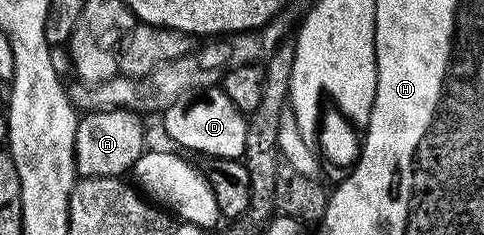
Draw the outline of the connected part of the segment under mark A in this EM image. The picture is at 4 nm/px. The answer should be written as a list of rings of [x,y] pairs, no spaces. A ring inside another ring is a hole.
[[[91,111],[82,114],[75,129],[75,165],[78,176],[111,179],[132,172],[147,147],[141,119],[142,116],[135,111]]]

